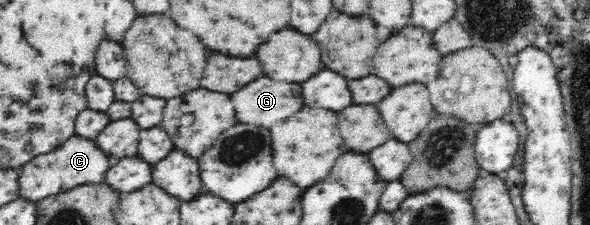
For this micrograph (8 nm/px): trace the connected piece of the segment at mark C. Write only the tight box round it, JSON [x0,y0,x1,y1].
[19,135,109,201]

